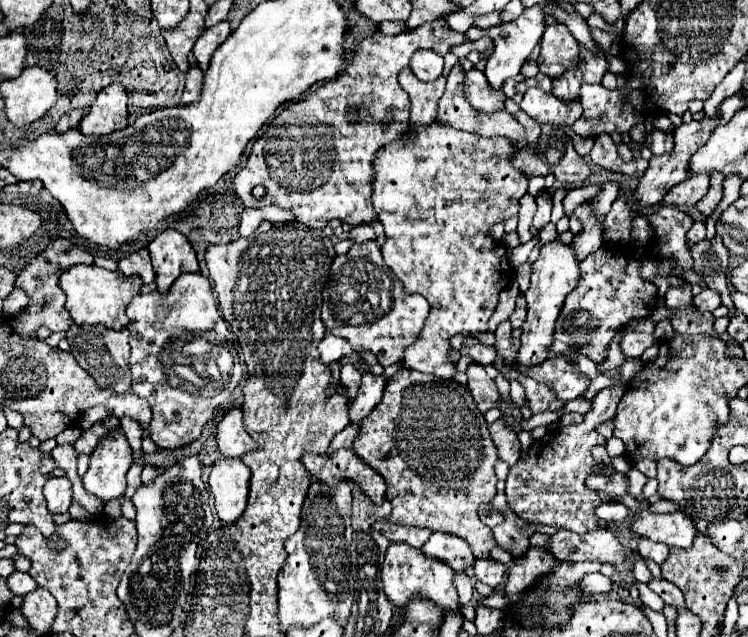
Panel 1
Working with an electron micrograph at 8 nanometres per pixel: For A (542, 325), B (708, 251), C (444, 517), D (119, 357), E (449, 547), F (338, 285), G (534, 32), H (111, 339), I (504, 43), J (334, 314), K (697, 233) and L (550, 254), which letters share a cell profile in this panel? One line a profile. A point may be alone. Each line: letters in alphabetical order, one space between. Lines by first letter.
A L
B
C
D H
E
F J
G I
K

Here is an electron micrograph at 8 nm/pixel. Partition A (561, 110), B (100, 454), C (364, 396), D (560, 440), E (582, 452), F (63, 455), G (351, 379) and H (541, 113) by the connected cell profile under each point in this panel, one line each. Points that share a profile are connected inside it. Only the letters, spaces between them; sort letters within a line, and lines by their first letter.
A H
B
C
D E
F
G

